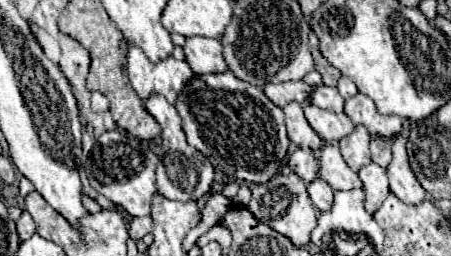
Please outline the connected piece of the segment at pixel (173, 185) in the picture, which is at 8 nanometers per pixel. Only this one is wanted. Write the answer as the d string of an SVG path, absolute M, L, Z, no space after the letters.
M150 94L144 100L144 108L162 126L162 154L160 154L162 164L158 164L158 168L156 168L158 192L168 200L180 200L180 202L200 200L212 188L212 182L214 182L212 164L196 148L192 148L186 142L184 130L180 126L180 116L178 116L176 108L162 94Z

